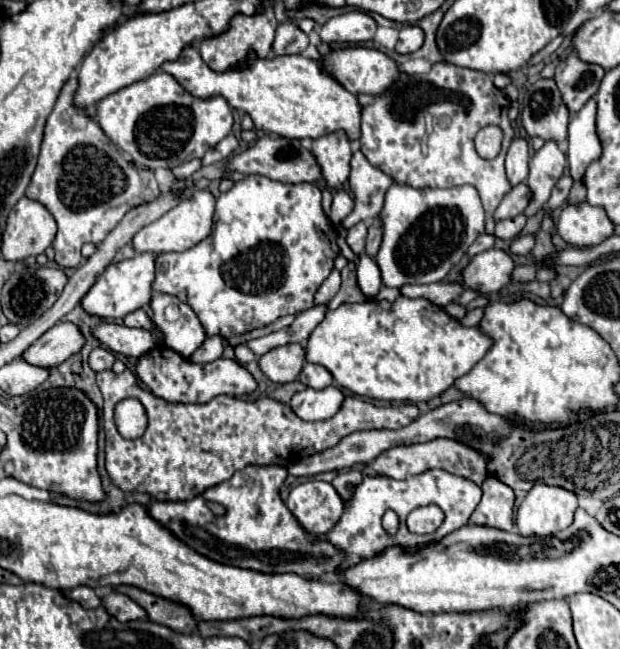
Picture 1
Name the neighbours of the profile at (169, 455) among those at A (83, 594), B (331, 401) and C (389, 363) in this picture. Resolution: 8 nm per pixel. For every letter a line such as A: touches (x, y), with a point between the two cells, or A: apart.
A: apart
B: touches (315, 420)
C: touches (403, 401)

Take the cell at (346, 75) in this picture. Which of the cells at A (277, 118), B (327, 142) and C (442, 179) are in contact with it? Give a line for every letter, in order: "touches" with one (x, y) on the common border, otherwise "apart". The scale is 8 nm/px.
A: touches (336, 80)
B: apart
C: touches (389, 85)

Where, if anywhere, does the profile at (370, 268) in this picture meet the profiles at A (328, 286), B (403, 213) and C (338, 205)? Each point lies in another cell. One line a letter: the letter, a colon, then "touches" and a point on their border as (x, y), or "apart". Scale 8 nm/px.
A: apart
B: touches (379, 271)
C: apart

